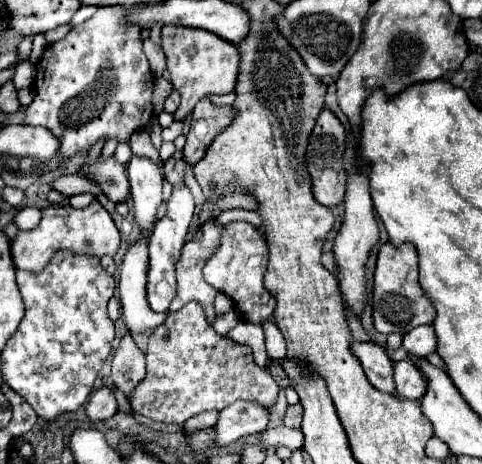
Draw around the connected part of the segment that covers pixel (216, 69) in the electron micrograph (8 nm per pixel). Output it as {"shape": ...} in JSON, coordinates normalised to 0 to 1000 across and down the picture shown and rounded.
{"shape":[[[342,52],[338,108],[346,121],[346,151],[355,164],[363,164],[355,168],[355,181],[376,203],[376,224],[363,241],[363,259],[384,259],[421,207],[475,203],[488,194],[488,164],[496,159],[496,108],[483,103],[483,95],[446,78],[442,69]]]}

